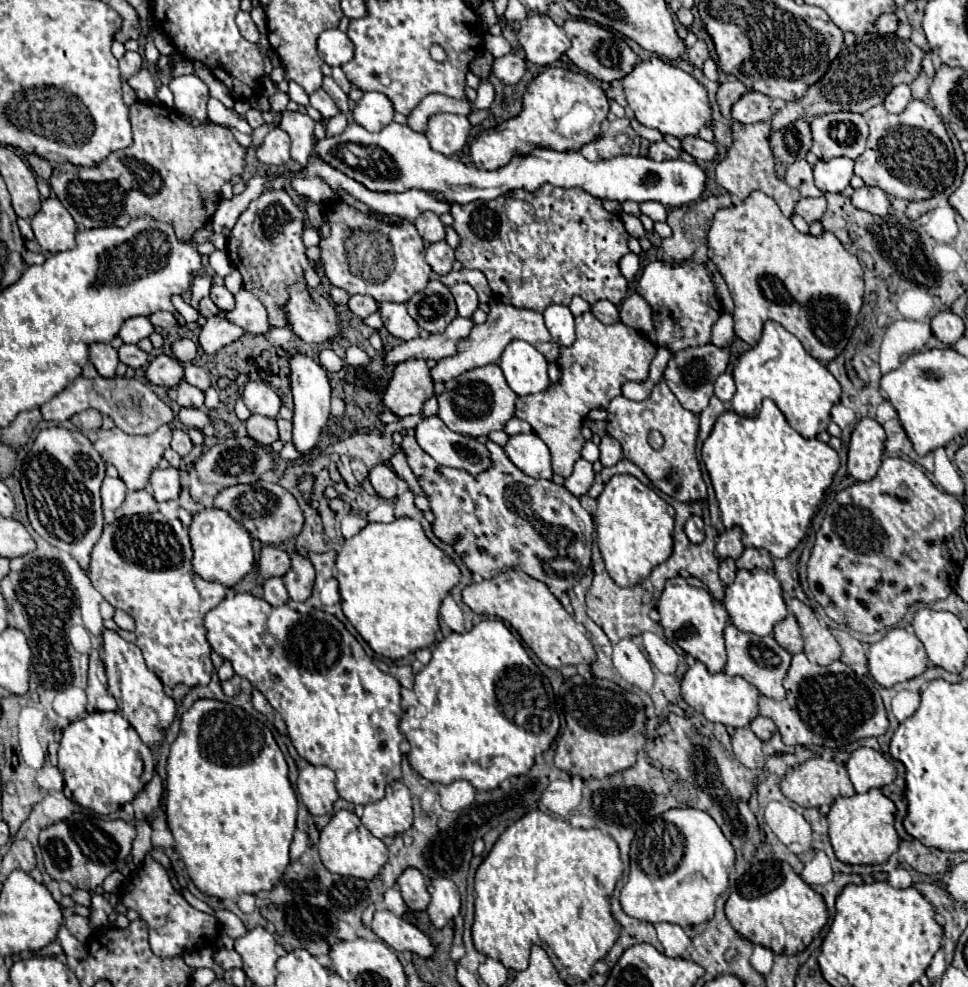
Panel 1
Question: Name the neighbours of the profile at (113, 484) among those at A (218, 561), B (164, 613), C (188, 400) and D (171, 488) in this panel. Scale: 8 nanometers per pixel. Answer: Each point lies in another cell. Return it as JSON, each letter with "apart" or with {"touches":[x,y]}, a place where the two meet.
{"A":"apart","B":{"touches":[112,521]},"C":"apart","D":"apart"}

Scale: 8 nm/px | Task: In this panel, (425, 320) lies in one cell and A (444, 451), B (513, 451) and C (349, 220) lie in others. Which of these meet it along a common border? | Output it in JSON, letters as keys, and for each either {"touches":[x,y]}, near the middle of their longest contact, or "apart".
{"A":"apart","B":"apart","C":{"touches":[420,291]}}

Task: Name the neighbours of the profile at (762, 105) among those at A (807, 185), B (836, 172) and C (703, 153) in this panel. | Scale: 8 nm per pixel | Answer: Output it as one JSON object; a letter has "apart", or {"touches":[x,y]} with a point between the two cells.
{"A":"apart","B":"apart","C":"apart"}

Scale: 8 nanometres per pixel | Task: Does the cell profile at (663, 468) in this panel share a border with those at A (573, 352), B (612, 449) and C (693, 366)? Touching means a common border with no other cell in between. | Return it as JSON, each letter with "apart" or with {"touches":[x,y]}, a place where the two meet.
{"A":{"touches":[612,399]},"B":{"touches":[617,441]},"C":{"touches":[677,398]}}

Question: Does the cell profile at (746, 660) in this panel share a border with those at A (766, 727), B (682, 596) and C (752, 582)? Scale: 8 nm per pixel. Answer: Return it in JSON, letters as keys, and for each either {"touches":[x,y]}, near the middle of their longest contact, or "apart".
{"A":"apart","B":{"touches":[724,646]},"C":{"touches":[747,632]}}

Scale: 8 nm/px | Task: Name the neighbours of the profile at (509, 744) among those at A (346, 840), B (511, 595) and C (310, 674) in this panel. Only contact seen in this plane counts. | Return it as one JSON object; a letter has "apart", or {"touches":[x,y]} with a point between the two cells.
{"A":"apart","B":{"touches":[497,618]},"C":{"touches":[400,729]}}

